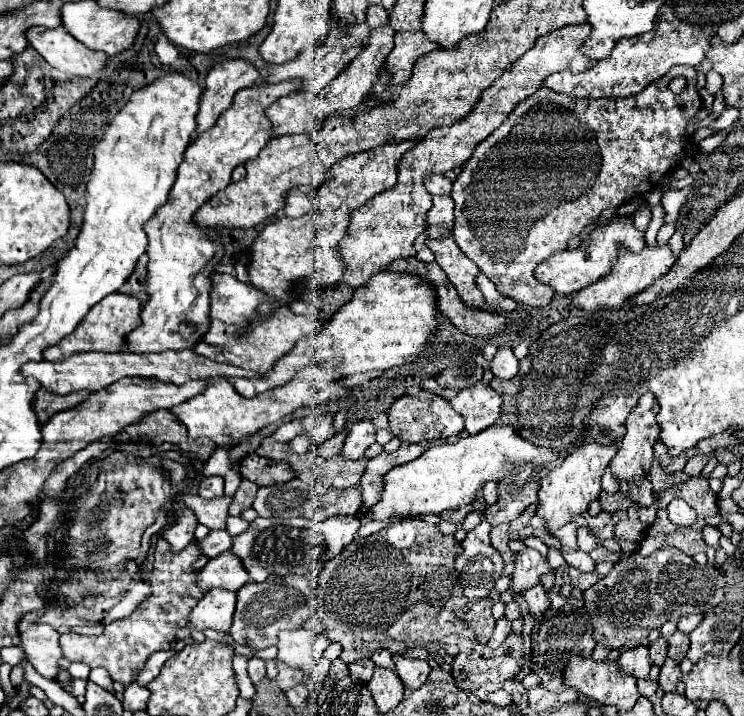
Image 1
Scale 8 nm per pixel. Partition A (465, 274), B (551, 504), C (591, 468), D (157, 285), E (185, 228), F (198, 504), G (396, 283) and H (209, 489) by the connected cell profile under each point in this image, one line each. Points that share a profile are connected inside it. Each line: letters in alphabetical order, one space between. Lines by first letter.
A
B C
D E
F
G
H

